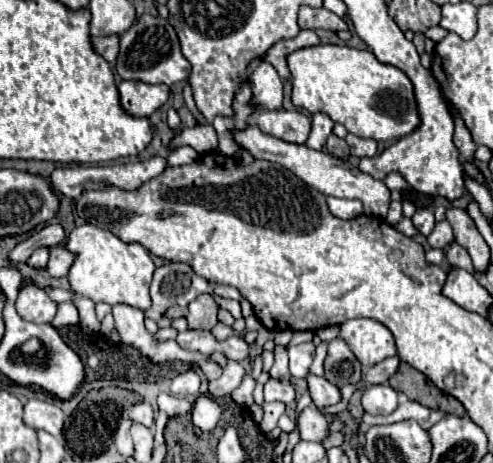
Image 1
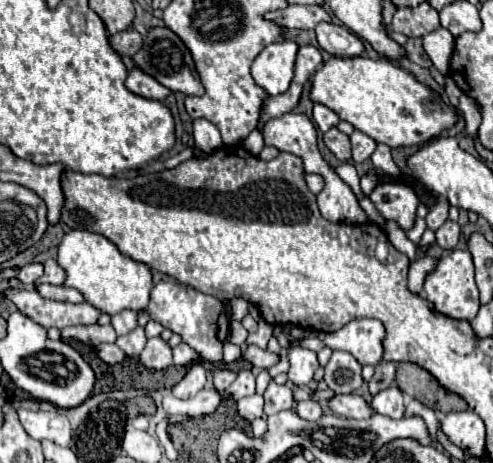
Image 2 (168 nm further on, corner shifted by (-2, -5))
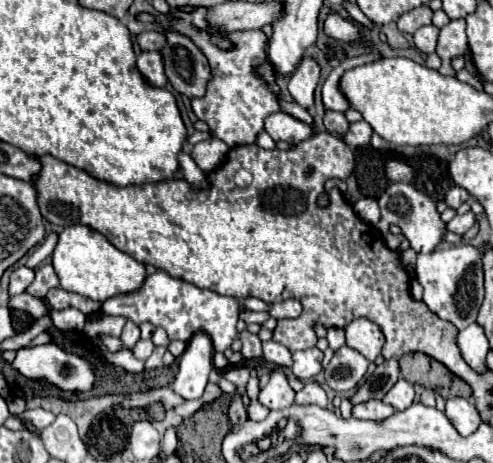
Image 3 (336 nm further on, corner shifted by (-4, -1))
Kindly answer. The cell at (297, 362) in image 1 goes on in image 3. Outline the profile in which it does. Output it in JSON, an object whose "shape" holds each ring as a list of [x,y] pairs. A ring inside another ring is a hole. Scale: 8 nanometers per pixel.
{"shape":[[[314,346],[314,348],[308,348],[308,350],[298,350],[298,352],[292,352],[292,372],[298,380],[306,382],[310,378],[314,378],[320,370],[322,370],[322,352]]]}

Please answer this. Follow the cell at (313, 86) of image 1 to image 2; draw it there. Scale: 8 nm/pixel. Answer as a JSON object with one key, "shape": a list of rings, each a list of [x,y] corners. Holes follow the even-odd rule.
{"shape":[[[334,56],[334,58],[330,58],[312,76],[310,100],[328,106],[330,110],[334,110],[340,116],[340,120],[350,122],[356,130],[368,134],[376,142],[392,146],[392,148],[418,146],[418,144],[424,144],[432,138],[438,138],[448,128],[452,128],[460,118],[452,106],[444,106],[440,98],[434,100],[434,90],[430,90],[426,84],[418,82],[414,74],[392,64],[386,58],[378,58],[378,60],[364,58],[364,56],[356,56],[356,58],[336,58]]]}

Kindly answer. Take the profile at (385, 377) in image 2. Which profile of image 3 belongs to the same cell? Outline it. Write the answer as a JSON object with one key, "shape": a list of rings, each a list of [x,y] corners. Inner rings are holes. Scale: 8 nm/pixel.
{"shape":[[[390,358],[376,366],[376,370],[366,378],[366,382],[358,388],[358,392],[350,398],[352,404],[356,402],[366,402],[370,398],[384,398],[384,394],[398,382],[400,370],[398,370],[398,360]]]}

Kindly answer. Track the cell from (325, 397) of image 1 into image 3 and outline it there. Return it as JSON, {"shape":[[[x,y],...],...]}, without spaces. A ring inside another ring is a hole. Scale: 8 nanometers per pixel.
{"shape":[[[368,400],[368,402],[352,406],[352,416],[362,418],[362,420],[384,420],[392,412],[394,412],[394,408],[384,404],[382,400]]]}

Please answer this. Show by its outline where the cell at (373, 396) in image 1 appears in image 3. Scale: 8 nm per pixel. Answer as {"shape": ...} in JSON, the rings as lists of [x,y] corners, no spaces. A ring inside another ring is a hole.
{"shape":[[[400,378],[382,400],[386,404],[394,406],[396,410],[406,410],[412,404],[412,400],[414,400],[414,388],[412,388],[410,382],[406,382],[404,378]]]}

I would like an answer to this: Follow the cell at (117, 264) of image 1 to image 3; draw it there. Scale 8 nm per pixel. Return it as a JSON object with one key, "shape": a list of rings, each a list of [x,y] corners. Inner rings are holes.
{"shape":[[[74,224],[60,232],[58,244],[52,254],[54,270],[60,278],[60,288],[68,292],[82,294],[90,300],[104,302],[116,294],[136,292],[146,278],[146,266],[136,262],[132,256],[120,252],[104,234],[84,226]]]}

